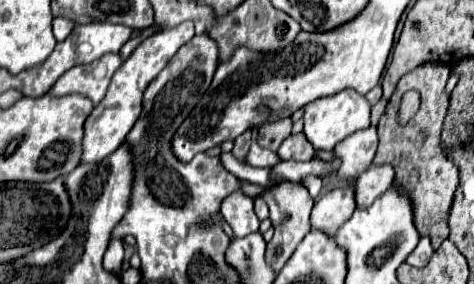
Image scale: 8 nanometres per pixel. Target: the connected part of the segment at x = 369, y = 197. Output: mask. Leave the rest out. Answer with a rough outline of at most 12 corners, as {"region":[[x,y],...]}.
{"region":[[371,166],[355,182],[357,208],[393,182],[391,166]]}

